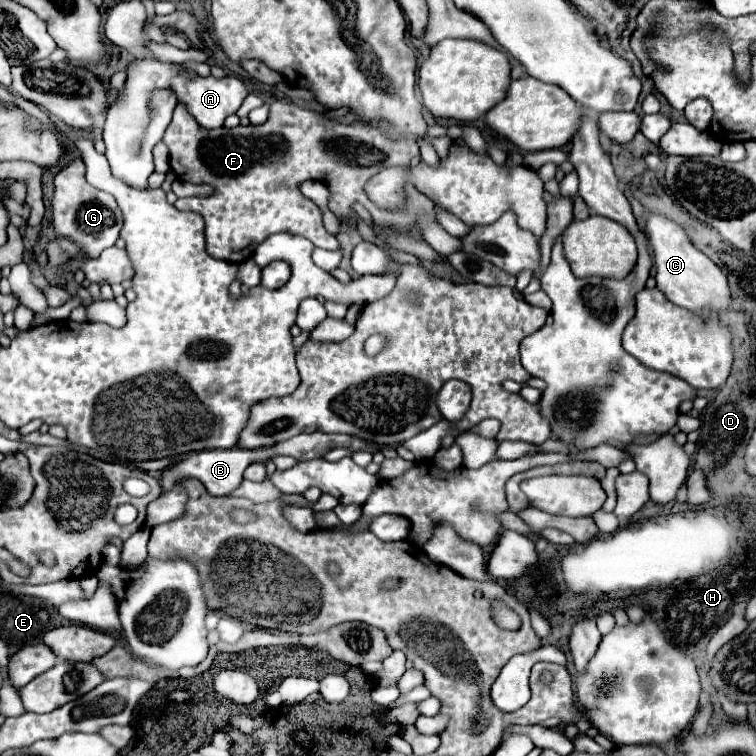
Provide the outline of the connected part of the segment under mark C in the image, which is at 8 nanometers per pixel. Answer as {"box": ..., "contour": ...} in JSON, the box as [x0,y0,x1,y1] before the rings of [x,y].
{"box":[645,213,731,313],"contour":[[[645,213],[645,229],[647,229],[647,239],[653,249],[653,261],[655,261],[655,279],[657,279],[657,289],[661,289],[669,301],[673,301],[679,307],[685,307],[693,313],[701,313],[701,309],[713,307],[719,313],[725,313],[731,293],[725,281],[725,275],[713,261],[703,255],[687,237],[685,229],[677,225],[675,221],[657,215],[657,213]]]}

